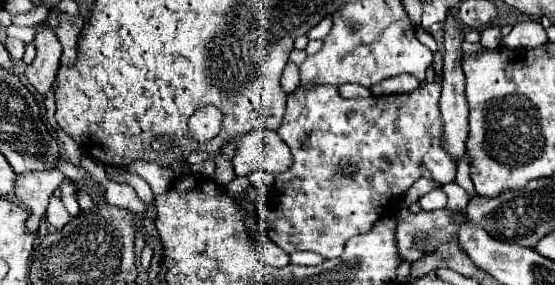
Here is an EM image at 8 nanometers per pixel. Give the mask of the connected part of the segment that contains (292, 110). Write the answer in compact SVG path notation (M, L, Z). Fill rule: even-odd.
M427 82L425 86L409 92L409 94L399 94L399 96L369 96L369 98L341 98L337 88L333 86L313 86L313 88L303 88L297 86L291 94L287 94L287 110L283 116L283 122L277 130L277 134L281 136L281 140L289 146L291 154L293 154L293 166L275 176L275 196L271 200L273 204L273 212L279 218L269 218L269 228L267 228L267 238L271 242L275 242L281 250L285 250L287 254L297 252L297 250L311 250L317 252L325 258L337 258L343 254L343 246L345 242L361 232L369 232L369 228L373 228L373 222L377 222L379 218L383 218L385 214L391 214L393 206L397 206L397 202L401 200L403 192L421 178L421 164L425 164L429 168L429 172L433 174L433 178L441 184L449 184L455 182L455 162L453 158L449 158L449 154L445 154L443 146L441 146L441 112L439 112L439 94L441 94L441 84L439 82Z

